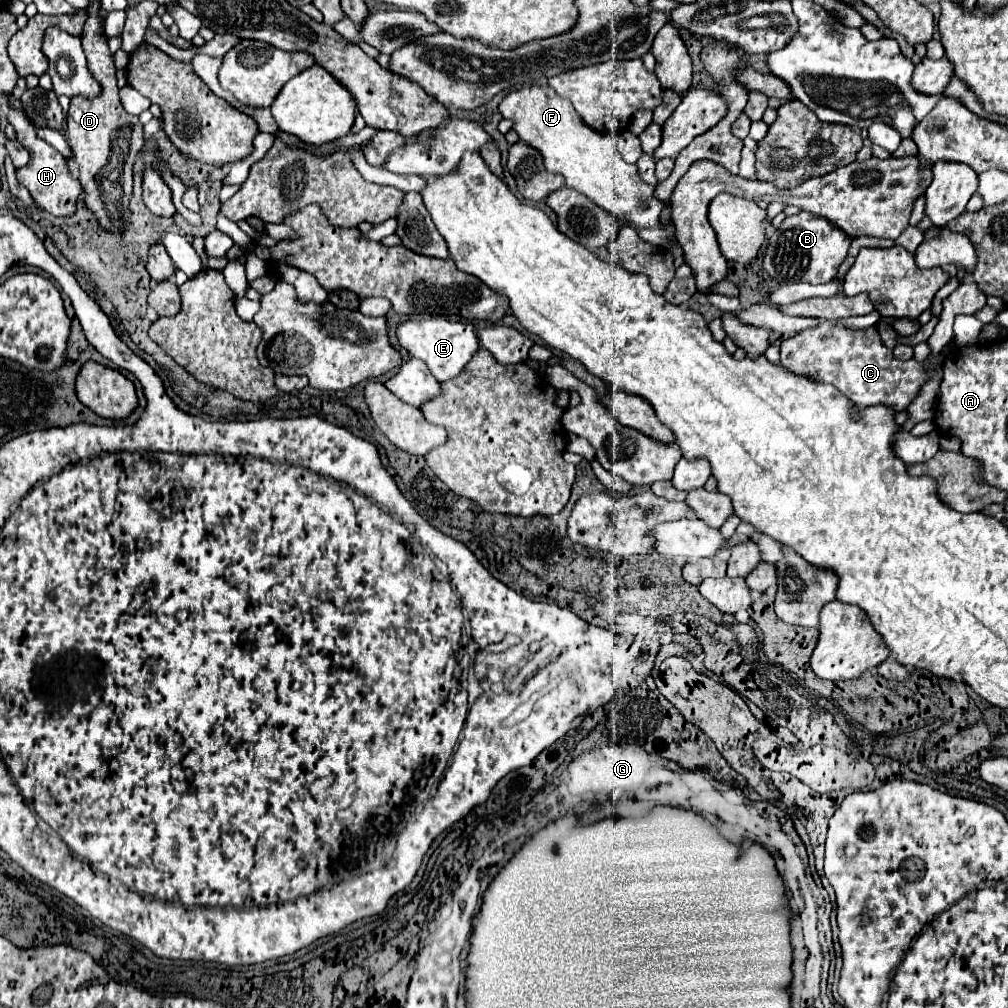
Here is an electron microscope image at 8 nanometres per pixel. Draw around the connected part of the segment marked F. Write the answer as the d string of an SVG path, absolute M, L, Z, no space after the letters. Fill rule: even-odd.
M533 85L509 93L499 111L513 121L519 139L541 151L549 173L561 173L567 187L583 193L595 205L607 209L619 223L629 223L635 229L665 227L661 215L665 203L655 197L655 187L639 177L637 165L625 163L617 149L617 133L605 135L581 121L571 101L559 97L549 85Z

